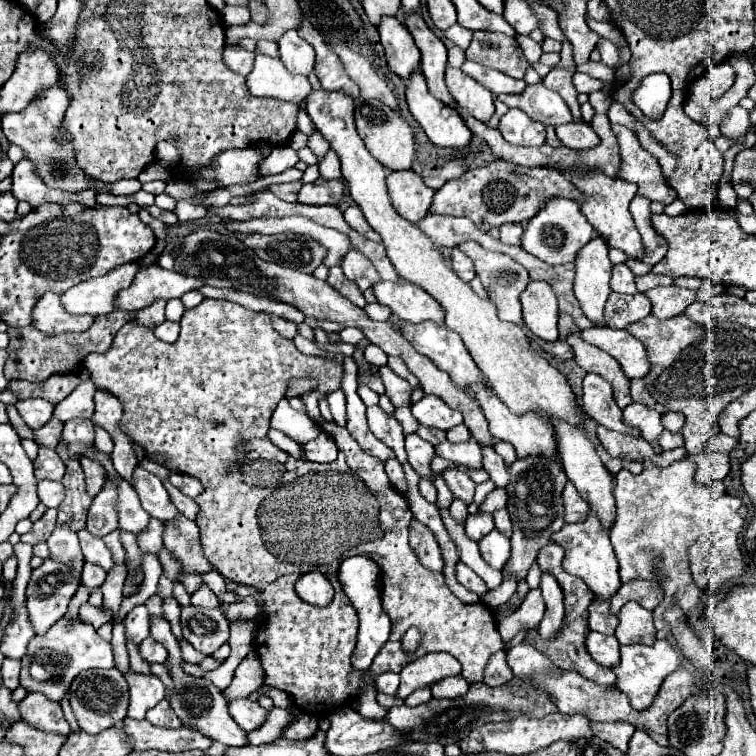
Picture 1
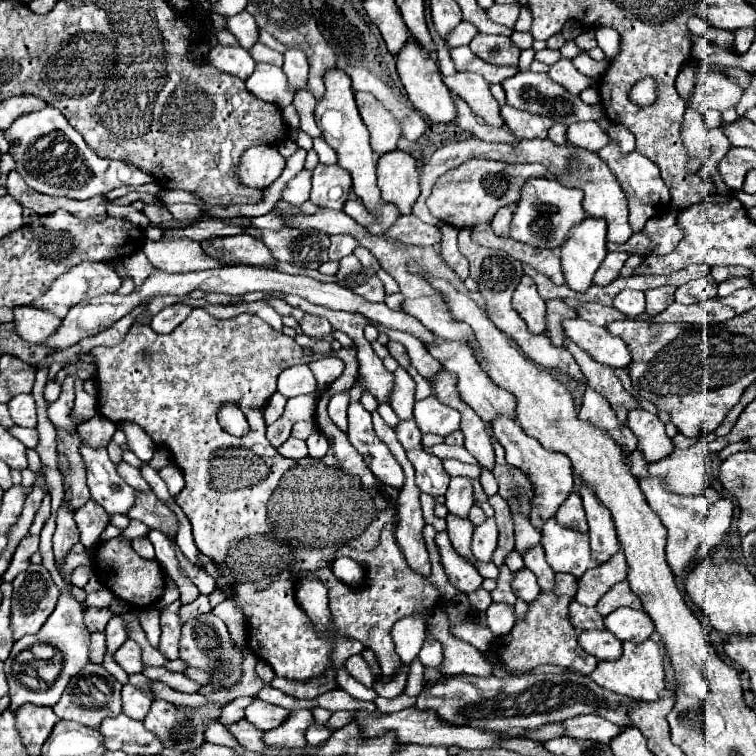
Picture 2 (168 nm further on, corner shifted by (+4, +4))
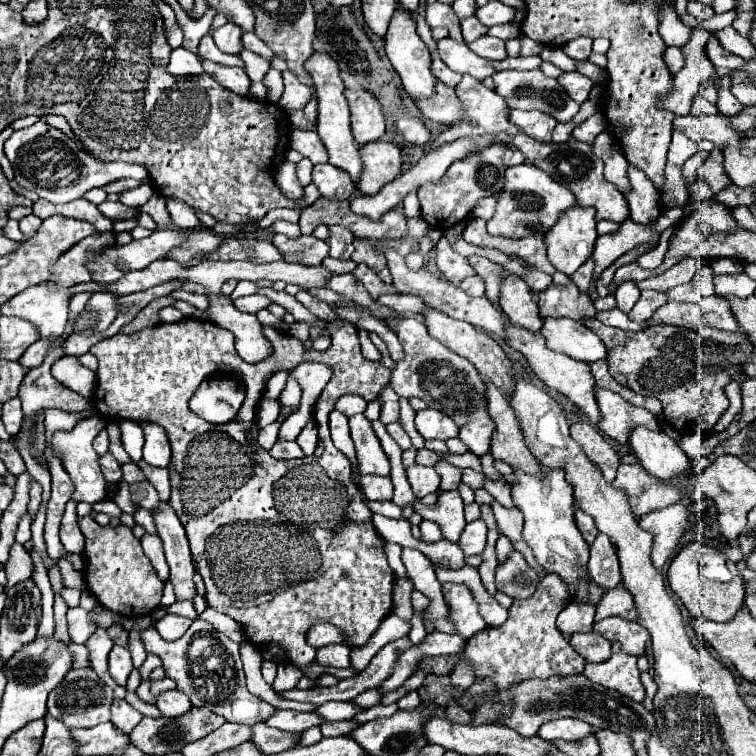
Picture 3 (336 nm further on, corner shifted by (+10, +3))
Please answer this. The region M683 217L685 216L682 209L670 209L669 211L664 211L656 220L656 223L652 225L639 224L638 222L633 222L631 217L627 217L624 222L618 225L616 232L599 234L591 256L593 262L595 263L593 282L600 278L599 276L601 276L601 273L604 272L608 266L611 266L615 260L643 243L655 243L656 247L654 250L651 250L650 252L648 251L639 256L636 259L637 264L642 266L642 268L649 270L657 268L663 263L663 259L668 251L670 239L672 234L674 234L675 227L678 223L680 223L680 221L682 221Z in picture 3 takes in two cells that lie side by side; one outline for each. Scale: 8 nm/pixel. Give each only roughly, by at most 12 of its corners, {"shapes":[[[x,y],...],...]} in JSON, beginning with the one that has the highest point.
{"shapes":[[[682,209],[664,211],[652,225],[627,217],[616,232],[599,234],[591,256],[593,282],[640,244],[659,243]],[[675,227],[661,233],[654,250],[636,259],[642,268],[653,270],[663,263]]]}

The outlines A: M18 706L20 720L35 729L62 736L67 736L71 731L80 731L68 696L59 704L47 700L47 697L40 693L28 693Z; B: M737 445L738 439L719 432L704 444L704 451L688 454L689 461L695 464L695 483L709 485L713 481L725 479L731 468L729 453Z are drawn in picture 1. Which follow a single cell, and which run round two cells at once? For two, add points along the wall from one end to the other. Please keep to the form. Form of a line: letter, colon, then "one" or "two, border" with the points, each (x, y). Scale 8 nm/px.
A: two, border (61, 704), (63, 716), (72, 730)
B: one

